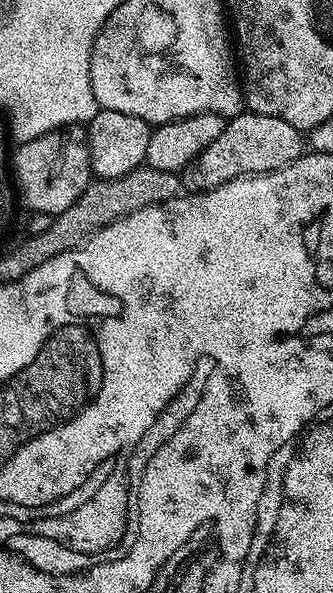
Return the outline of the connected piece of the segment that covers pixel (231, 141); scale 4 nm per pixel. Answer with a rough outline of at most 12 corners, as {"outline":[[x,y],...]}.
{"outline":[[241,112],[182,172],[205,194],[298,160],[306,138],[278,116]]}

